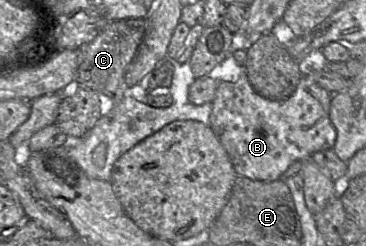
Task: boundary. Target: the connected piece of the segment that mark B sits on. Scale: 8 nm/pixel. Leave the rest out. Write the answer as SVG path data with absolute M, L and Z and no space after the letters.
M245 66L237 82L218 82L210 114L210 127L228 153L237 175L252 180L275 181L294 161L310 158L315 152L332 149L337 132L330 119L332 94L305 76L293 95L285 101L271 101L257 94L250 85Z

